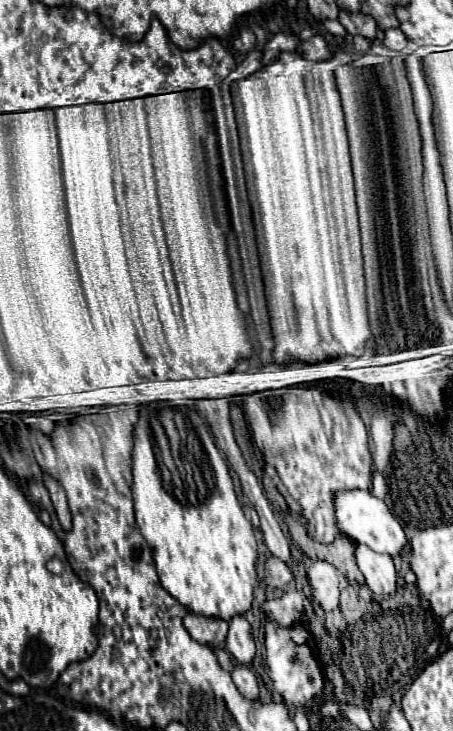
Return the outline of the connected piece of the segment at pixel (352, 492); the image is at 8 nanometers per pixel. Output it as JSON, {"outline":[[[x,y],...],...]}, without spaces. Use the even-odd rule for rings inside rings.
{"outline":[[[343,489],[343,491],[335,493],[333,505],[335,505],[335,527],[341,533],[345,533],[347,537],[351,537],[355,543],[365,543],[373,551],[389,553],[391,557],[395,557],[395,555],[399,555],[403,551],[403,547],[407,543],[403,527],[393,517],[389,507],[381,499],[373,497],[369,491],[363,491],[363,489]]]}

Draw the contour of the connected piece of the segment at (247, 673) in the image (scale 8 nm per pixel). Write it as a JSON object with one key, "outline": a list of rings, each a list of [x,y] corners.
{"outline":[[[235,665],[235,671],[231,673],[237,689],[241,691],[243,697],[247,699],[259,699],[259,685],[257,685],[257,677],[253,675],[253,671],[245,665]]]}

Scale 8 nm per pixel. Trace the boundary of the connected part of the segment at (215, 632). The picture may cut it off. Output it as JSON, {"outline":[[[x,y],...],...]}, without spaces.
{"outline":[[[189,613],[185,617],[185,627],[191,633],[193,639],[201,641],[201,643],[213,643],[219,645],[225,641],[227,637],[227,621],[225,619],[217,619],[217,617],[203,617],[197,613]]]}

